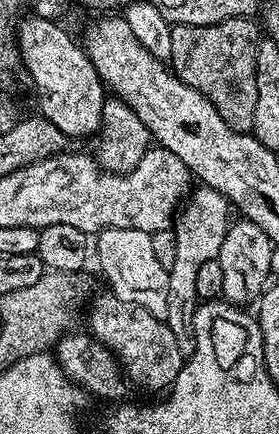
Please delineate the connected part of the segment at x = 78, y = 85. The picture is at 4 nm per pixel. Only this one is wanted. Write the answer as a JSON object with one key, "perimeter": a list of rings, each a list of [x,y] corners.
{"perimeter":[[[21,18],[16,35],[24,69],[27,77],[32,77],[32,86],[36,89],[39,113],[63,132],[65,139],[95,135],[100,130],[106,87],[83,45],[48,18]]]}

